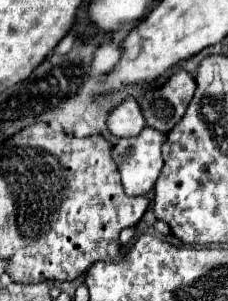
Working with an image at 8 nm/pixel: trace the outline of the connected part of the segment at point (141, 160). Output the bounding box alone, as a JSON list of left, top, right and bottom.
[114,127,166,195]

